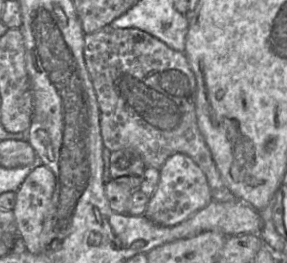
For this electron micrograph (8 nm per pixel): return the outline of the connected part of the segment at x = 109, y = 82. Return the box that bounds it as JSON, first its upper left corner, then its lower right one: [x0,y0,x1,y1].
[83,24,239,200]

